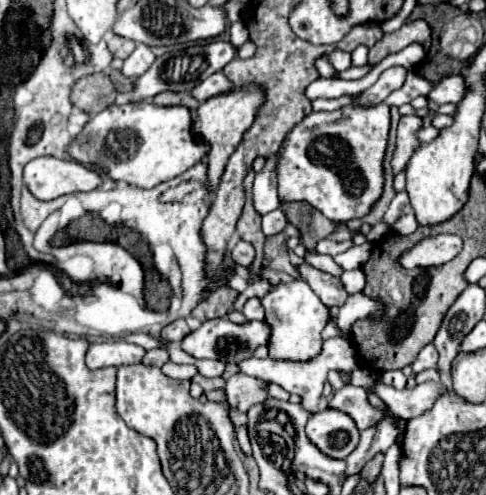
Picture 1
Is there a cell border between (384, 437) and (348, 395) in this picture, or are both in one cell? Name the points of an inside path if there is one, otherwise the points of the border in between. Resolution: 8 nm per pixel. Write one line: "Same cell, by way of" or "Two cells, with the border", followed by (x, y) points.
Two cells, with the border (360, 431), (374, 426), (384, 416), (382, 410), (371, 406), (368, 393)

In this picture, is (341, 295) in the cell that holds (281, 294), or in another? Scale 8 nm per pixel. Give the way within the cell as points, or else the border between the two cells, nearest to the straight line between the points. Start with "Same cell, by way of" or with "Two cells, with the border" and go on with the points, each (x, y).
Two cells, with the border (300, 279), (307, 282), (311, 290), (321, 298), (321, 302), (329, 309)

